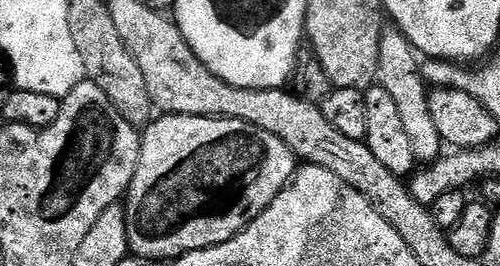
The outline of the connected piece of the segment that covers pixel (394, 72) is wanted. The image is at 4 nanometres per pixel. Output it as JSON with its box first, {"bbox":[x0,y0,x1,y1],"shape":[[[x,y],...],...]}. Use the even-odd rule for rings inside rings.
{"bbox":[377,25,444,164],"shape":[[[390,25],[383,30],[380,37],[380,61],[378,62],[377,82],[395,101],[396,110],[400,113],[404,130],[408,133],[408,141],[412,145],[412,153],[419,164],[434,162],[443,154],[444,144],[436,125],[432,125],[432,117],[426,108],[428,84],[424,74],[423,64],[418,64],[419,56],[408,37],[397,27]]]}

